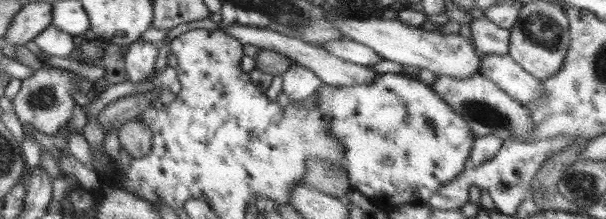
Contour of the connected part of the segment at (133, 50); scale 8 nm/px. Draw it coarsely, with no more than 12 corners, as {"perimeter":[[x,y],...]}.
{"perimeter":[[139,38],[129,45],[123,69],[131,83],[155,71],[158,47]]}

